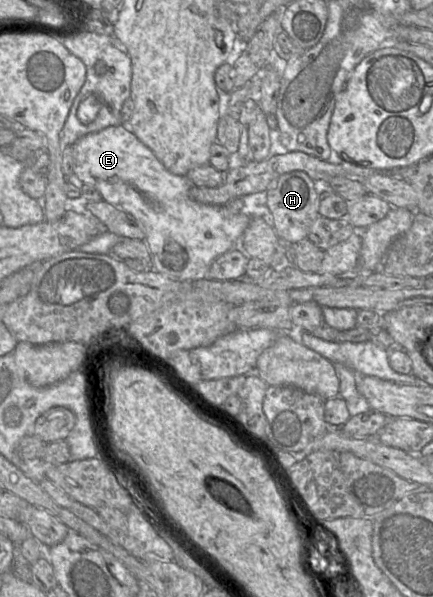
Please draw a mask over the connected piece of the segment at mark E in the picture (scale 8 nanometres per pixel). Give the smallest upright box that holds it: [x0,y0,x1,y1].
[73,125,251,281]

